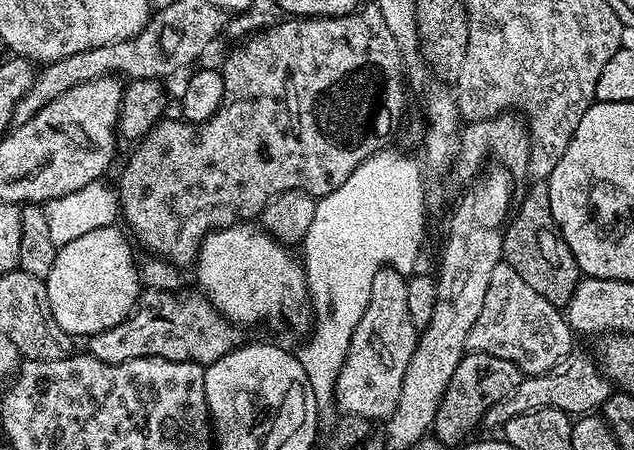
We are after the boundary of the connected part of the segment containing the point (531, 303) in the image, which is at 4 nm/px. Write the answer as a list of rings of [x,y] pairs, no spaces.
[[[501,260],[493,268],[493,276],[489,276],[481,313],[477,315],[477,320],[473,320],[473,328],[469,328],[467,350],[501,356],[501,360],[517,364],[524,375],[530,376],[544,373],[571,354],[571,337],[573,331],[564,311],[545,300],[541,292],[533,292],[533,288],[529,288],[529,284],[513,272],[511,265]]]

